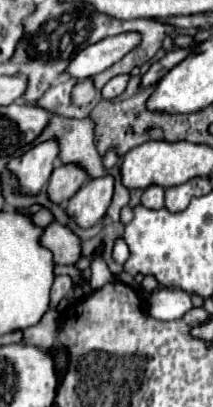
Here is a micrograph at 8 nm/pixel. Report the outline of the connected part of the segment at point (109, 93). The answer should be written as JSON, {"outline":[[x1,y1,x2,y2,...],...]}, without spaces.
{"outline":[[116,75,116,77,112,77,112,79,104,85,104,89,102,89,102,97,104,97,104,99,116,99,116,97,126,89,128,79,130,79,130,75]]}

